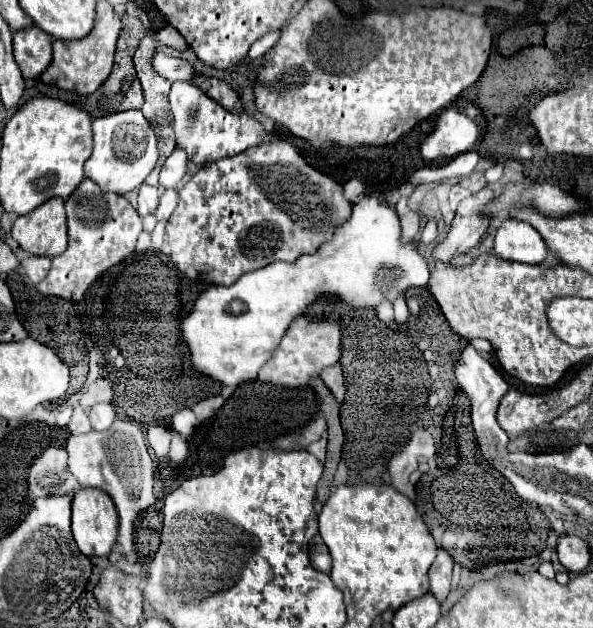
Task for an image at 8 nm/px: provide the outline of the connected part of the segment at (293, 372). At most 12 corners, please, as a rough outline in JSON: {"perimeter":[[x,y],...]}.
{"perimeter":[[301,314],[273,352],[273,384],[339,362],[341,328]]}

